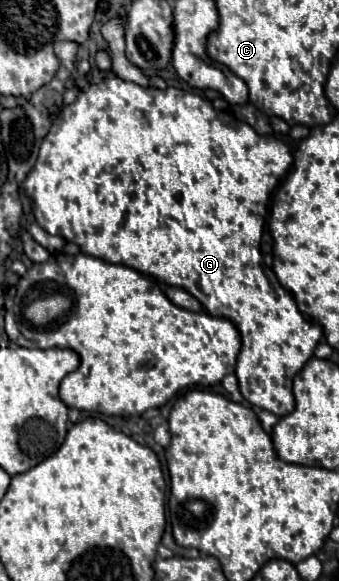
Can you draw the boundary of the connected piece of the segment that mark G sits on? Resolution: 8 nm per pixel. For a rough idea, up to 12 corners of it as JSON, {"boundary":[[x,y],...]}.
{"boundary":[[103,79],[23,189],[47,233],[233,321],[277,417],[323,329],[259,243],[293,155]]}

